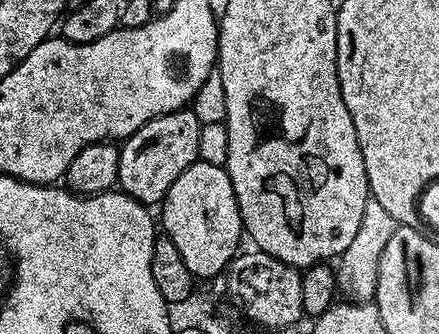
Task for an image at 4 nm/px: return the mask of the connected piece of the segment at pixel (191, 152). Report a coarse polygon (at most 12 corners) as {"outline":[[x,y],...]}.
{"outline":[[191,109],[155,117],[120,144],[117,187],[160,204],[198,162]]}

